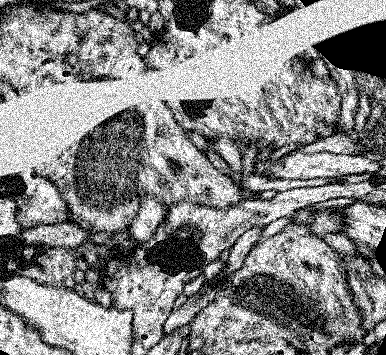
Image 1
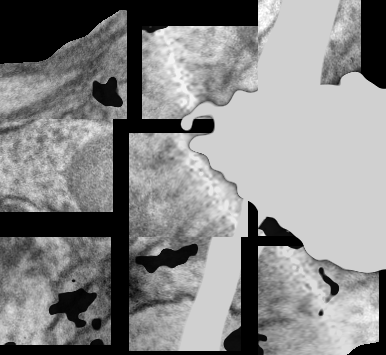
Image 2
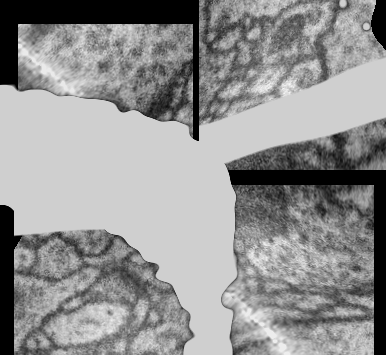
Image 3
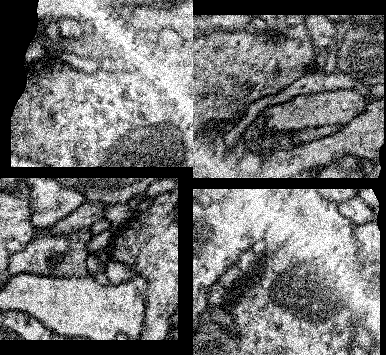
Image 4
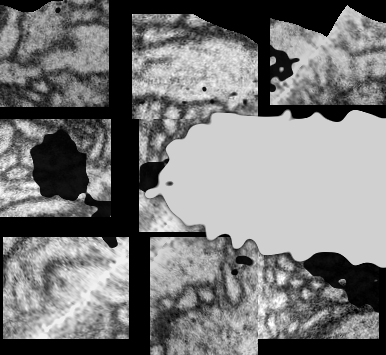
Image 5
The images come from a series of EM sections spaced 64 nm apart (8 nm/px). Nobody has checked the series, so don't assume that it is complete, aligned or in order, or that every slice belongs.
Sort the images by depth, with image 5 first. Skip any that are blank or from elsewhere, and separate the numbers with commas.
5, 2, 1, 4, 3

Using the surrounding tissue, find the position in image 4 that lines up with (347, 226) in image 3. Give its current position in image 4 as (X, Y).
(45, 151)

